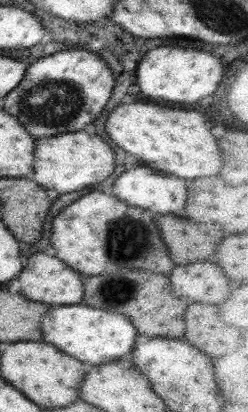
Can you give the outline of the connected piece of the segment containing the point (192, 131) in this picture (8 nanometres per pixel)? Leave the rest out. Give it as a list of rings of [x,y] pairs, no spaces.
[[[149,103],[119,105],[109,113],[104,131],[125,153],[135,155],[137,159],[143,159],[151,165],[157,161],[157,169],[181,179],[217,175],[221,169],[217,139],[209,133],[209,127],[205,127],[205,117],[199,111],[167,109]]]

